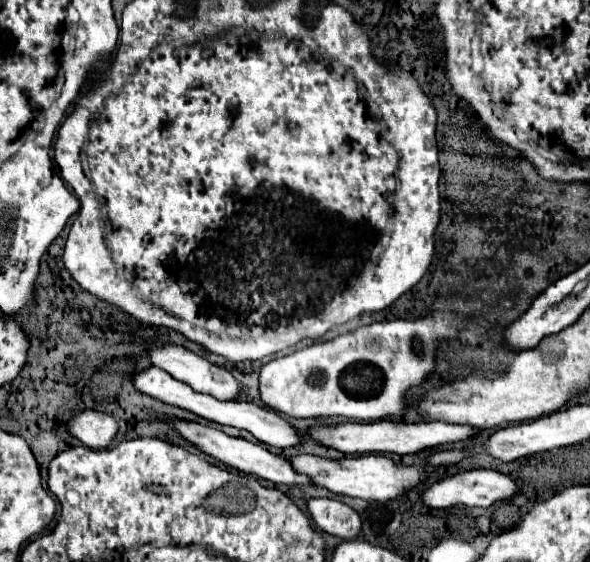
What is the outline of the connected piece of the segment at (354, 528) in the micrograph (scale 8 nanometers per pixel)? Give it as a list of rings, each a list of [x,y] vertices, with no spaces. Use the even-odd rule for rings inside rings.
[[[309,499],[307,505],[321,531],[345,541],[361,533],[361,517],[349,505],[333,499]]]

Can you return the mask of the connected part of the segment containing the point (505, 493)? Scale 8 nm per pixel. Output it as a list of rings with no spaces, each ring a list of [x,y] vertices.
[[[477,469],[477,471],[465,471],[457,473],[453,477],[447,477],[423,493],[423,501],[431,507],[451,507],[451,505],[467,505],[467,507],[491,507],[495,501],[511,499],[519,495],[519,485],[509,477],[499,471],[487,471],[487,469]]]

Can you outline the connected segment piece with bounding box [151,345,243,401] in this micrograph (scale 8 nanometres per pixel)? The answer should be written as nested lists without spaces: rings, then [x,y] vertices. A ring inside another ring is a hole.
[[[153,345],[151,363],[155,367],[167,371],[171,377],[191,385],[195,391],[209,393],[209,395],[213,395],[217,399],[223,399],[223,401],[235,401],[239,397],[239,393],[243,391],[243,385],[225,367],[213,365],[205,357],[199,357],[197,353],[193,353],[193,351],[185,349],[185,347],[179,347],[179,345]]]

